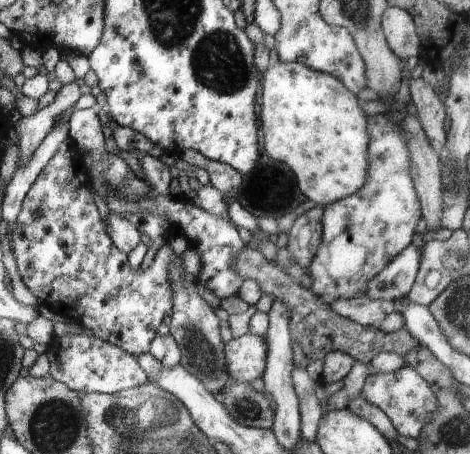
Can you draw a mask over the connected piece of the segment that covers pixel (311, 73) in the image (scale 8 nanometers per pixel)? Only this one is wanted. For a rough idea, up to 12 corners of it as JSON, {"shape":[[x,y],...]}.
{"shape":[[262,73],[268,156],[323,207],[369,178],[368,115],[337,77]]}

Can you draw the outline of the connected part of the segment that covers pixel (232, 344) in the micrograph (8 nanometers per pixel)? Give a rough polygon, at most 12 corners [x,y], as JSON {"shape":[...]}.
{"shape":[[250,332],[225,342],[232,380],[251,383],[267,363],[267,340]]}

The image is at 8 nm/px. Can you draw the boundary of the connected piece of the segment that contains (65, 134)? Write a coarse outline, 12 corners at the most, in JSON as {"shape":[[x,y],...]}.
{"shape":[[67,124],[54,128],[27,163],[19,163],[3,190],[3,220],[13,222],[28,189],[59,144],[70,138]]}

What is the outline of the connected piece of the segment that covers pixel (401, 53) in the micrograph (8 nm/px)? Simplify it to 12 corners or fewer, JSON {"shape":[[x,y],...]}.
{"shape":[[385,10],[381,27],[402,63],[420,54],[420,36],[411,14]]}

